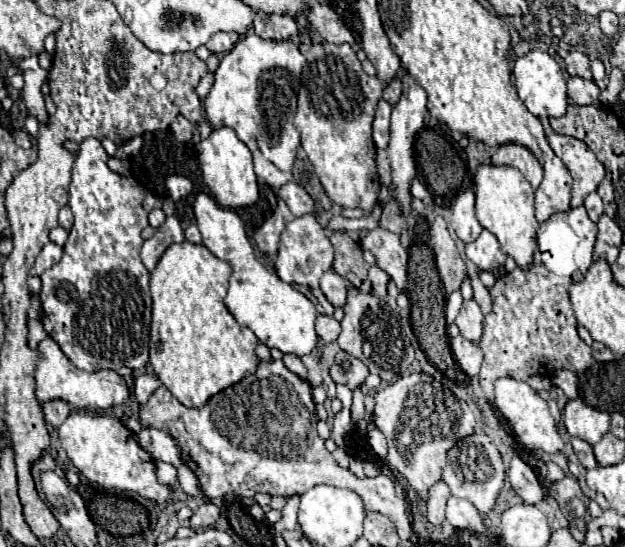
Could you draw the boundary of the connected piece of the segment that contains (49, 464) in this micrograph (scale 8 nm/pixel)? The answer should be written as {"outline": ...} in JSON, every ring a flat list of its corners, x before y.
{"outline":[[44,454,44,456,42,456,42,458,32,466,32,476,34,476,38,488,40,488,40,476,42,476,46,470,56,472,56,464,54,464,54,460,52,460,48,454]]}

